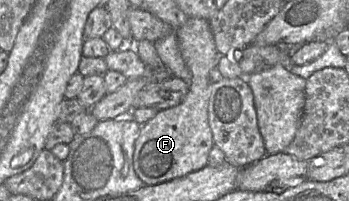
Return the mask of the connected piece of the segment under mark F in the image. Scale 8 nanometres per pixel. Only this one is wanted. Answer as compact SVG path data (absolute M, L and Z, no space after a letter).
M189 17L187 21L180 26L179 28L175 29L176 30L176 35L178 39L178 44L179 44L179 49L182 55L182 58L187 65L188 69L190 70L191 73L191 79L189 82L189 89L188 92L183 99L183 101L171 108L159 110L158 113L150 119L148 122L146 122L144 125L142 125L139 135L135 141L135 147L134 147L134 153L133 153L133 166L134 166L134 171L136 175L143 181L143 183L147 185L157 185L166 181L170 181L174 178L177 177L182 177L185 176L193 171L197 171L199 169L202 169L206 165L208 165L208 156L211 148L214 146L213 142L213 135L211 128L209 126L209 121L208 121L208 104L209 104L209 98L210 98L210 93L211 93L211 83L215 80L216 78L216 67L217 63L219 60L219 52L216 49L215 42L214 42L214 35L212 32L212 29L210 27L209 22L206 19L203 18L197 18L197 17Z

